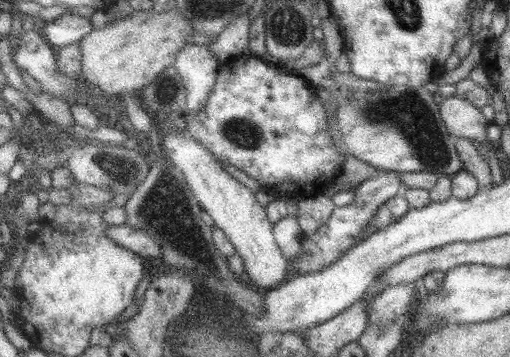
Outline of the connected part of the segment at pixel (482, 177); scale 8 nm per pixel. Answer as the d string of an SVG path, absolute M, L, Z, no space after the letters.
M455 137L454 146L461 160L463 170L469 172L479 184L479 189L487 189L493 186L489 166L480 155L470 140L463 137Z

